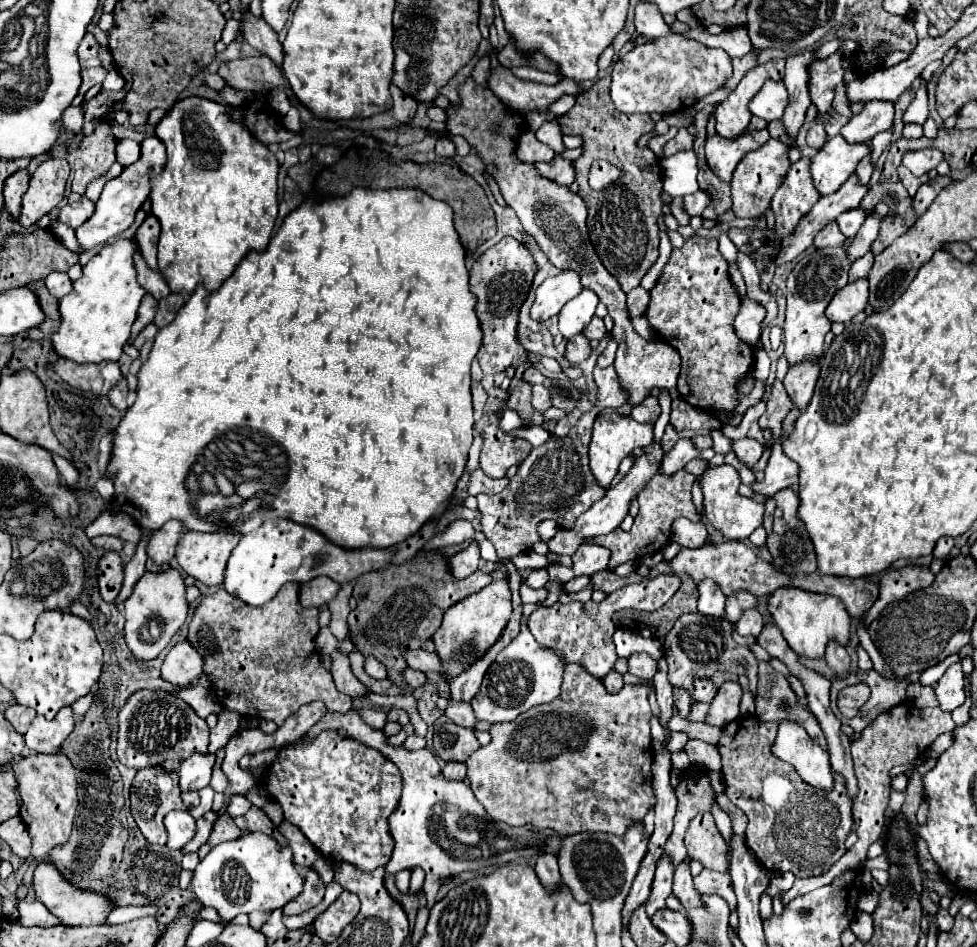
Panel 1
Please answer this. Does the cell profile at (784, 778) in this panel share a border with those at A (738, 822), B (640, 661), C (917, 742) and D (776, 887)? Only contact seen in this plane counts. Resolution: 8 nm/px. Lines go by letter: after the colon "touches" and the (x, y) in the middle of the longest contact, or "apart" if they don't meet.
A: touches (738, 808)
B: apart
C: touches (823, 872)
D: touches (786, 871)

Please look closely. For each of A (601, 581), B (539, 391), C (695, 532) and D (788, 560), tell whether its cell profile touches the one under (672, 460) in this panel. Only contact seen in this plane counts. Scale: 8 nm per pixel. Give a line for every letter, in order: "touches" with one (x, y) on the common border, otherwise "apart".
A: apart
B: apart
C: apart
D: apart

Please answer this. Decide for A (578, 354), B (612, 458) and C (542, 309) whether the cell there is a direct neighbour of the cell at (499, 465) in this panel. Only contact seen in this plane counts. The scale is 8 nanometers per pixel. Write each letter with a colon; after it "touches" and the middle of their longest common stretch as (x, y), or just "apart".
A: apart
B: apart
C: apart

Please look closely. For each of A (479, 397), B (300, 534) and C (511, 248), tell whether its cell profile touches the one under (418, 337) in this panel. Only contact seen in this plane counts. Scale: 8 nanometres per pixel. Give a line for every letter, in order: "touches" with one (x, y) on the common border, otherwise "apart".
A: touches (473, 410)
B: touches (324, 534)
C: touches (476, 314)

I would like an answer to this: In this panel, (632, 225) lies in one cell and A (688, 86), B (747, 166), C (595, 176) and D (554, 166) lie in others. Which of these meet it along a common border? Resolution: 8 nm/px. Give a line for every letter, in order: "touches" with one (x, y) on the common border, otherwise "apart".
A: touches (615, 106)
B: apart
C: touches (610, 183)
D: touches (574, 171)

